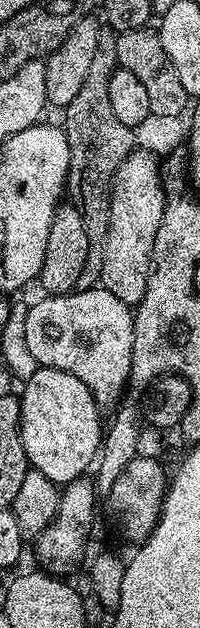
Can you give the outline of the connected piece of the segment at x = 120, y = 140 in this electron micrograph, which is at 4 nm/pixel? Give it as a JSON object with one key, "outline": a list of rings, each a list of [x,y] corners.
{"outline":[[[108,26],[98,27],[95,55],[87,70],[83,86],[79,94],[75,94],[75,98],[71,98],[71,102],[63,110],[63,116],[65,116],[63,127],[71,154],[69,171],[74,177],[78,176],[81,179],[79,207],[83,226],[87,226],[87,242],[89,243],[87,262],[83,266],[83,274],[79,274],[76,287],[78,292],[100,285],[107,230],[111,222],[109,194],[113,175],[116,174],[120,164],[135,151],[134,129],[123,126],[123,122],[119,122],[119,118],[115,118],[115,113],[111,111],[109,82],[111,82],[111,74],[115,74],[118,66],[117,33]]]}

